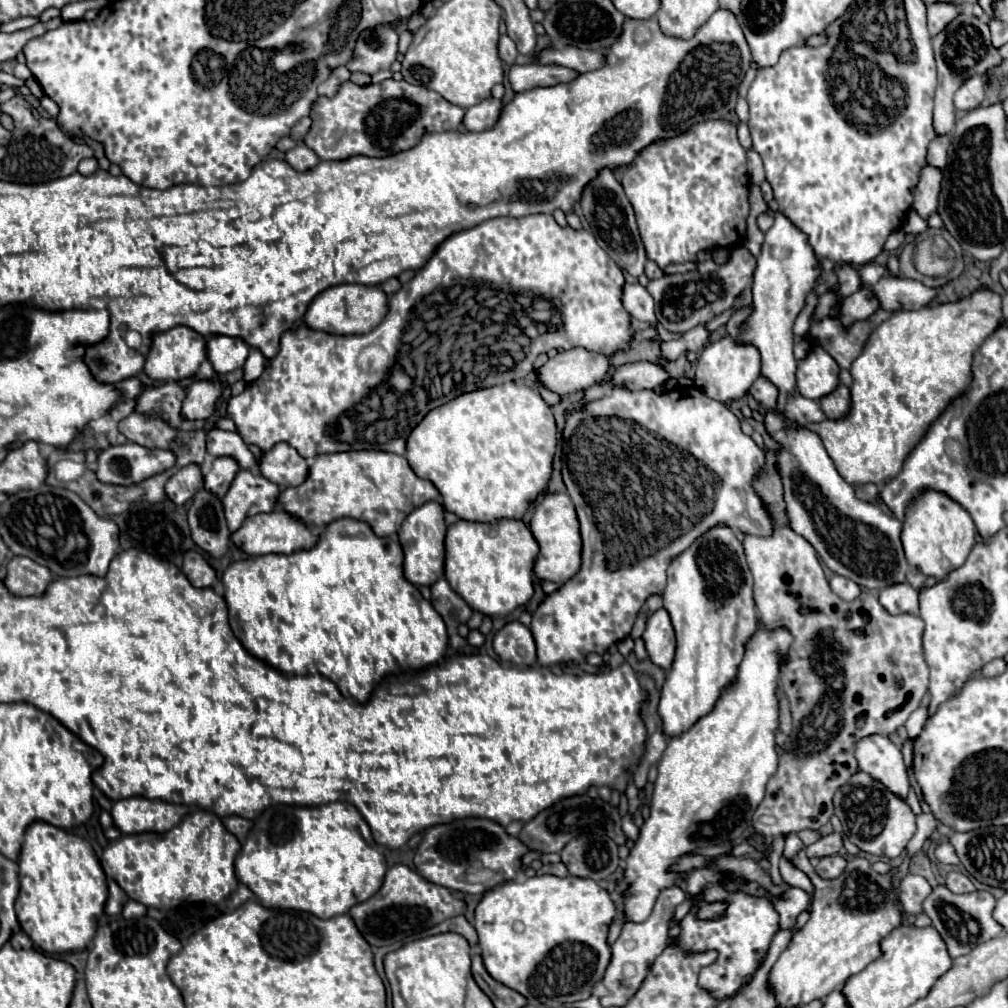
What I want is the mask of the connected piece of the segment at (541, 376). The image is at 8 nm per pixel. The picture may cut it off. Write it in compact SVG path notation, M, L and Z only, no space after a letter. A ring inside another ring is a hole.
M570 349L558 353L556 357L550 357L540 369L536 369L534 381L564 397L586 391L594 383L606 379L608 369L610 363L600 353Z

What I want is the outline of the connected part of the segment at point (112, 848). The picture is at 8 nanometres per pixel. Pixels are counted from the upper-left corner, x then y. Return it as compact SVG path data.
M210 811L186 815L166 833L122 835L104 849L108 875L128 893L130 899L156 909L174 909L182 903L220 903L236 887L234 859L240 851L238 839Z

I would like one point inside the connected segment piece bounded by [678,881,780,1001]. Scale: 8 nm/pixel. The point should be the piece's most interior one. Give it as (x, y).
(742, 935)

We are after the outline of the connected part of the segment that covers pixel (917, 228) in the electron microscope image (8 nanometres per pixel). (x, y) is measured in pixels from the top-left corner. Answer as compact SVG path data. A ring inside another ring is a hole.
M912 208L908 212L906 221L904 222L904 231L906 231L907 234L918 235L922 233L926 227L928 227L928 223Z

